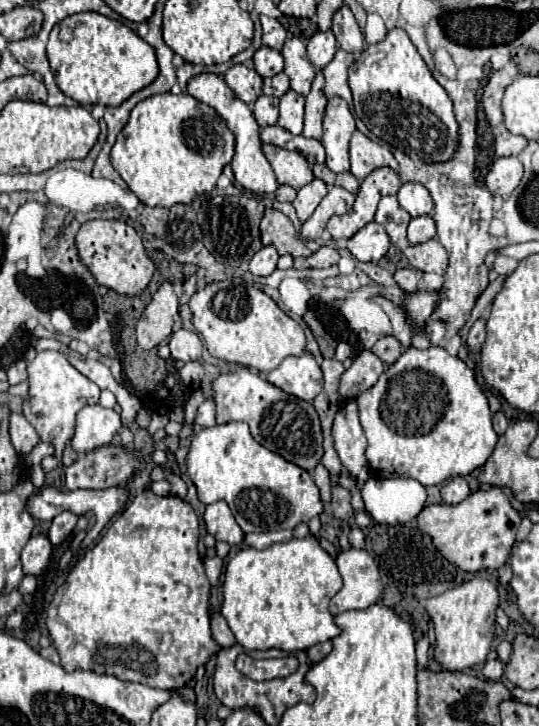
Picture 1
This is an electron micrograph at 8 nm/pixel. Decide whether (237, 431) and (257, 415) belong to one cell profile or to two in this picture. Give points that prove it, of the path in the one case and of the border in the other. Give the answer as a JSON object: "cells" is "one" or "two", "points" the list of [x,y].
{"cells":"two","points":[[217,425],[237,421],[246,422],[249,426],[250,434],[256,442],[259,442],[268,450],[274,452],[274,454],[288,461]]}

